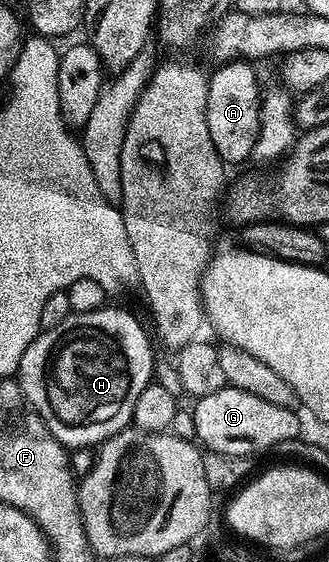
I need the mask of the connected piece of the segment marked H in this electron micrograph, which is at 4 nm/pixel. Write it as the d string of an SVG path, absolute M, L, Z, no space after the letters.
M110 304L96 312L84 312L83 314L71 312L68 320L64 320L64 324L56 324L56 328L51 330L42 330L38 337L32 340L32 344L28 344L28 348L18 365L16 381L21 386L26 401L34 407L34 412L41 416L44 424L52 432L52 436L56 436L56 440L61 442L63 446L67 448L94 448L103 442L107 442L113 434L118 434L131 425L136 402L146 386L149 386L152 382L154 376L155 347L153 345L150 346L151 335L148 333L148 330L147 334L145 328L128 311L117 310L113 304Z

